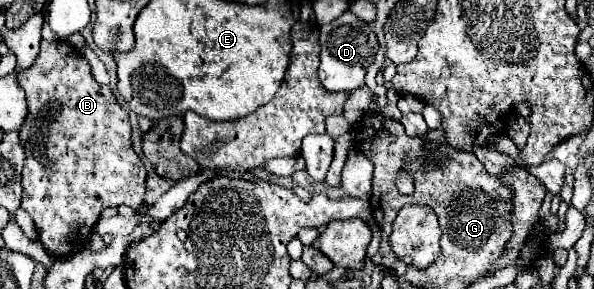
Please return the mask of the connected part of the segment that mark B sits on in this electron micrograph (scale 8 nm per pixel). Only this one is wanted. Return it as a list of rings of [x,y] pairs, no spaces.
[[[41,40],[39,56],[33,66],[17,72],[17,82],[25,90],[29,106],[29,116],[19,130],[25,150],[21,208],[31,214],[39,240],[49,254],[55,258],[71,256],[89,246],[93,228],[105,208],[119,204],[139,207],[145,192],[145,166],[131,148],[131,124],[125,108],[119,106],[109,86],[99,86],[89,62],[71,44]]]

